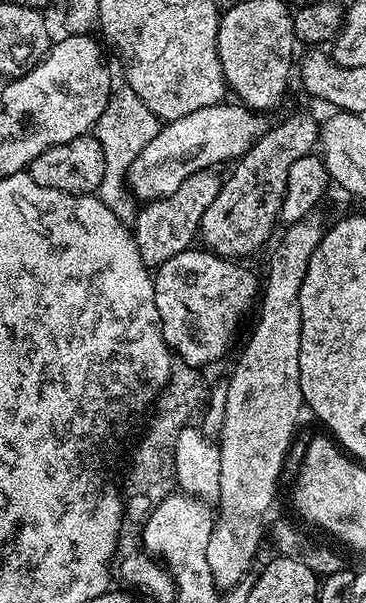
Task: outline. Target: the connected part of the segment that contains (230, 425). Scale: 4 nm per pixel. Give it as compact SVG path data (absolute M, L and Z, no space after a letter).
M305 270L273 271L263 285L257 325L240 355L223 394L224 421L219 434L221 453L221 493L215 523L206 545L209 567L215 573L214 583L232 587L242 582L259 549L265 517L275 499L277 479L283 469L283 457L293 439L295 427L304 408L300 387L301 285Z

